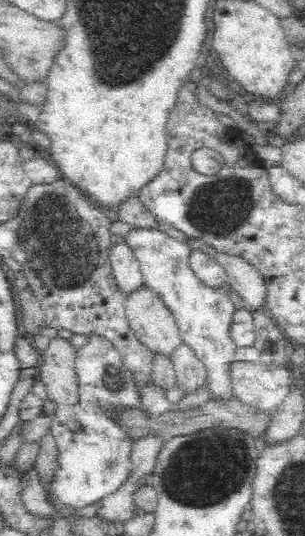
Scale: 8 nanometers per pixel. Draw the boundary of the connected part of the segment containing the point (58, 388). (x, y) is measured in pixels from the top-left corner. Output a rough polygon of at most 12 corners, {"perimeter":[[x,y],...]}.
{"perimeter":[[50,341],[36,365],[56,406],[80,403],[70,342]]}

